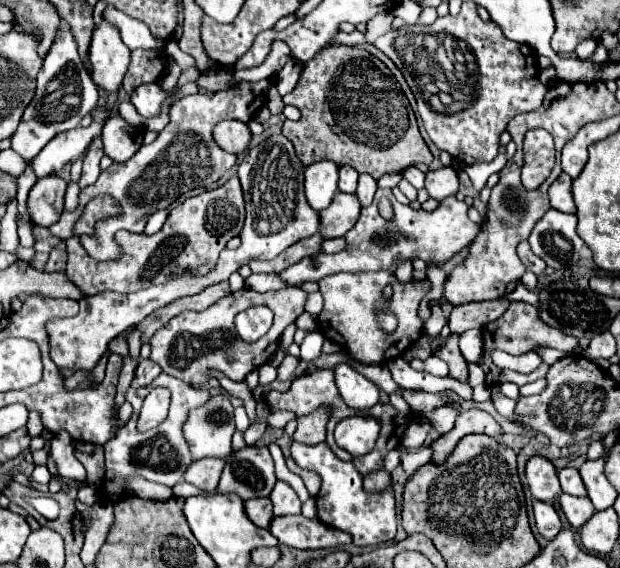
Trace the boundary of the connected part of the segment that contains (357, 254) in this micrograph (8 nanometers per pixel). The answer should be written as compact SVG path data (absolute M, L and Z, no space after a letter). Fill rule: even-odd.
M377 189L375 199L369 207L361 209L361 215L357 223L345 233L347 247L339 253L317 253L311 257L303 257L299 263L287 267L279 273L279 277L289 285L297 287L307 281L321 281L327 275L335 273L361 273L361 271L389 271L395 275L395 267L401 261L413 261L423 259L427 265L443 265L453 255L457 255L461 249L465 249L475 235L479 233L479 225L469 221L467 217L467 205L459 201L455 195L449 195L439 203L435 211L425 209L411 209L409 205L401 205L395 201L393 193L389 189ZM381 197L387 197L393 205L393 219L387 221L379 215L379 201Z

